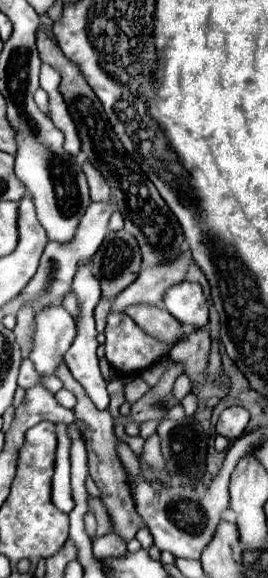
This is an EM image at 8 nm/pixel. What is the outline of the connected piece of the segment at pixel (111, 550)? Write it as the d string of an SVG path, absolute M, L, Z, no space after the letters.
M111 533L93 541L93 555L97 559L103 559L103 561L123 557L127 553L125 549L127 549L127 545L117 535L111 535Z

